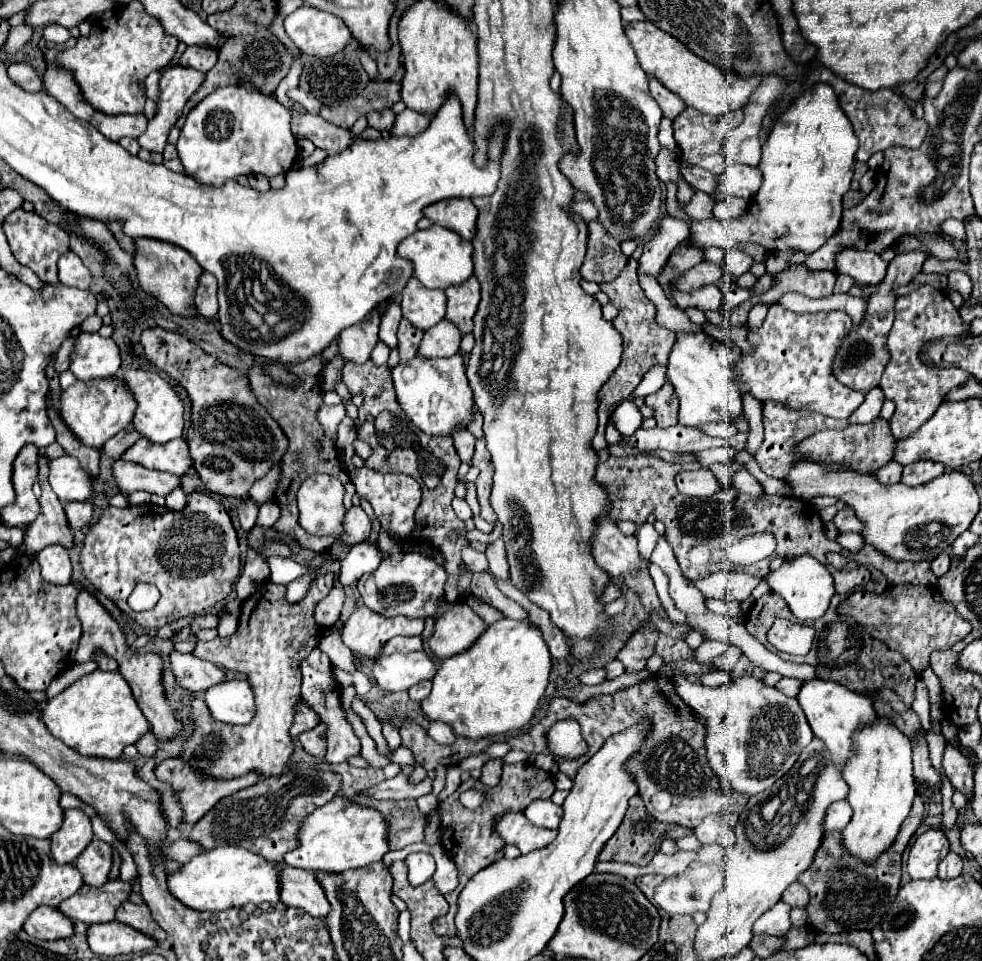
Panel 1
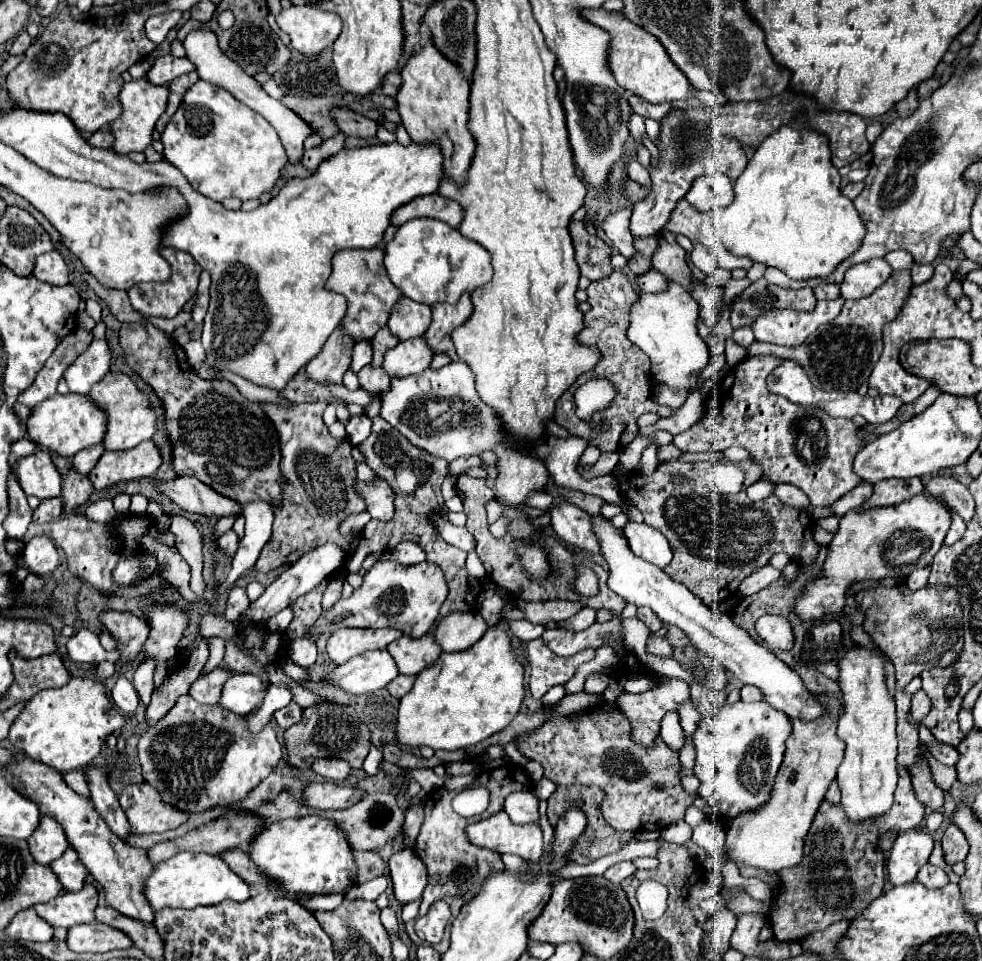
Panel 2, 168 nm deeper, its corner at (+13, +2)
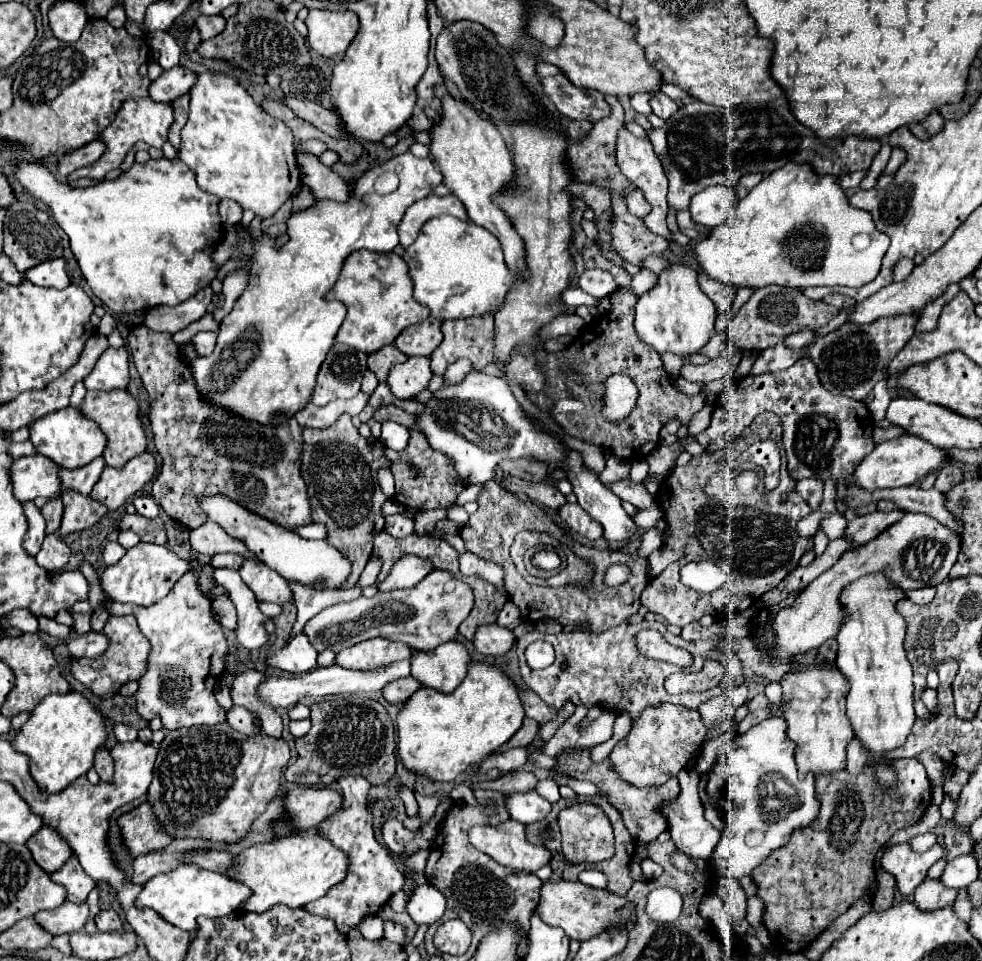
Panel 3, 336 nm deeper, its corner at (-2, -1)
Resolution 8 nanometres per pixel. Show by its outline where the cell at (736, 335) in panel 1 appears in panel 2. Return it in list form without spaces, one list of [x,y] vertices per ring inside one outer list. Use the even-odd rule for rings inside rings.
[[[894,271],[892,277],[882,287],[878,287],[872,295],[858,301],[846,301],[840,315],[832,323],[820,325],[820,329],[816,329],[816,333],[812,333],[812,337],[804,341],[804,345],[798,345],[796,349],[788,349],[782,345],[754,341],[746,349],[748,357],[762,353],[762,355],[776,355],[782,359],[800,361],[812,385],[816,385],[818,389],[856,391],[862,383],[868,381],[882,353],[882,327],[888,321],[896,319],[896,313],[900,313],[900,309],[904,307],[910,289],[912,289],[910,271]]]

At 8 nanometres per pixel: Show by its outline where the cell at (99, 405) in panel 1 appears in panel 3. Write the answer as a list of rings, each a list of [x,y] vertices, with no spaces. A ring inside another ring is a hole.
[[[67,406],[59,412],[51,412],[43,418],[39,418],[35,424],[31,424],[31,438],[29,438],[37,452],[51,458],[61,468],[81,468],[103,454],[103,448],[107,448],[107,436],[103,436],[103,430],[99,424],[89,420],[79,412],[79,408]]]

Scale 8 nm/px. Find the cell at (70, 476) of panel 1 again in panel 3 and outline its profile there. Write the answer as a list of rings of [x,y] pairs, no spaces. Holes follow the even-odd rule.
[[[39,454],[13,460],[11,480],[19,502],[35,500],[37,496],[55,498],[61,492],[59,466]]]

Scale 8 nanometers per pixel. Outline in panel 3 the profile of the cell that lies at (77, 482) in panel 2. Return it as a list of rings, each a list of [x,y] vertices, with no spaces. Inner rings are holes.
[[[67,490],[61,496],[65,512],[63,512],[63,524],[59,528],[61,536],[77,530],[87,530],[95,526],[103,516],[107,516],[107,508],[99,502],[93,500],[87,494],[79,494],[77,490]]]

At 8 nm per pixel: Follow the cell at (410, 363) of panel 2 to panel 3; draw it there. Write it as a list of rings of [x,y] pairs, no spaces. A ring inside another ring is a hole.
[[[409,356],[405,362],[395,364],[395,368],[391,368],[387,384],[397,398],[407,400],[425,390],[431,378],[433,372],[429,368],[429,356]]]

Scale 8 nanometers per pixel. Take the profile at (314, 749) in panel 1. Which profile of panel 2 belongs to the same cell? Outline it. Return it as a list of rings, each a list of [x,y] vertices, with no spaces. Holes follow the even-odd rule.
[[[324,701],[302,711],[302,721],[286,729],[284,745],[288,751],[288,765],[298,769],[310,769],[320,757],[340,757],[348,761],[352,769],[362,769],[362,763],[370,751],[370,729],[358,719],[352,705]]]

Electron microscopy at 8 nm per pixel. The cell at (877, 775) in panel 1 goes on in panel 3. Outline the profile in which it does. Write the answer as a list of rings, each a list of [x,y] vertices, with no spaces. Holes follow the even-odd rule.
[[[863,576],[849,584],[841,594],[847,618],[837,634],[839,652],[835,666],[849,682],[847,716],[867,754],[867,766],[873,770],[875,782],[883,792],[897,788],[897,770],[887,752],[905,744],[913,724],[913,668],[903,650],[905,620],[897,614],[895,602],[905,598],[885,576]]]

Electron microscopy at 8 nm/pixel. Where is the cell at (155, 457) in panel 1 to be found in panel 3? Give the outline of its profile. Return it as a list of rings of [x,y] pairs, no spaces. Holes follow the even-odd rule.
[[[149,452],[135,456],[121,468],[105,466],[101,480],[91,492],[91,498],[103,502],[109,510],[117,510],[121,504],[125,504],[127,498],[131,498],[155,476],[155,470],[157,462]]]

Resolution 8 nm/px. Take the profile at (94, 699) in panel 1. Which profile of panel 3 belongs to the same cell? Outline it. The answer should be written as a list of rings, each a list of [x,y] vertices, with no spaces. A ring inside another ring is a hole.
[[[79,692],[49,694],[31,712],[25,726],[11,742],[15,750],[31,758],[31,776],[45,792],[59,792],[75,778],[87,774],[95,764],[95,752],[105,744],[109,732],[101,710]]]

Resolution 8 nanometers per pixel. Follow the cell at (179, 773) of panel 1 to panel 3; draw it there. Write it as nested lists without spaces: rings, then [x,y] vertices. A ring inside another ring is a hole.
[[[149,802],[139,804],[135,810],[123,814],[117,822],[121,826],[123,840],[133,856],[161,850],[173,840],[167,832],[163,832],[159,818],[155,816]]]

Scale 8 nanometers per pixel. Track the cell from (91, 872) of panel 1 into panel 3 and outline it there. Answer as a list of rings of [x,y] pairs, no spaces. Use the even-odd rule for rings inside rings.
[[[71,856],[61,870],[57,870],[57,872],[51,874],[51,878],[53,878],[57,884],[63,884],[63,886],[67,888],[67,898],[69,898],[71,902],[79,904],[79,902],[85,902],[87,894],[95,888],[95,880],[91,880],[91,878],[83,872],[79,860],[75,860],[75,858],[77,858],[77,856]]]

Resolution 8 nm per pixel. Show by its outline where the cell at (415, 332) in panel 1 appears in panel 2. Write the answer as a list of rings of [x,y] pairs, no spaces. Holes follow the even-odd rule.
[[[384,327],[384,329],[380,329],[374,337],[372,337],[372,351],[374,351],[374,355],[372,355],[372,367],[380,367],[382,365],[382,359],[384,359],[384,353],[388,351],[388,349],[392,349],[392,347],[396,347],[398,345],[398,339],[388,331],[388,327]]]

